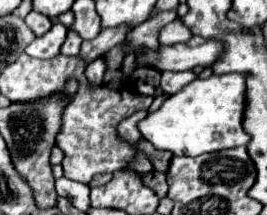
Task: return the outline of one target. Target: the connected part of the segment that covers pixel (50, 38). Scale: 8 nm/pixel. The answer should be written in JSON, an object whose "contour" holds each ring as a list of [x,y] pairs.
{"contour":[[[56,23],[48,33],[44,33],[42,37],[36,37],[28,47],[26,47],[26,55],[36,57],[36,59],[50,59],[56,53],[60,53],[62,41],[66,39],[66,27]]]}

